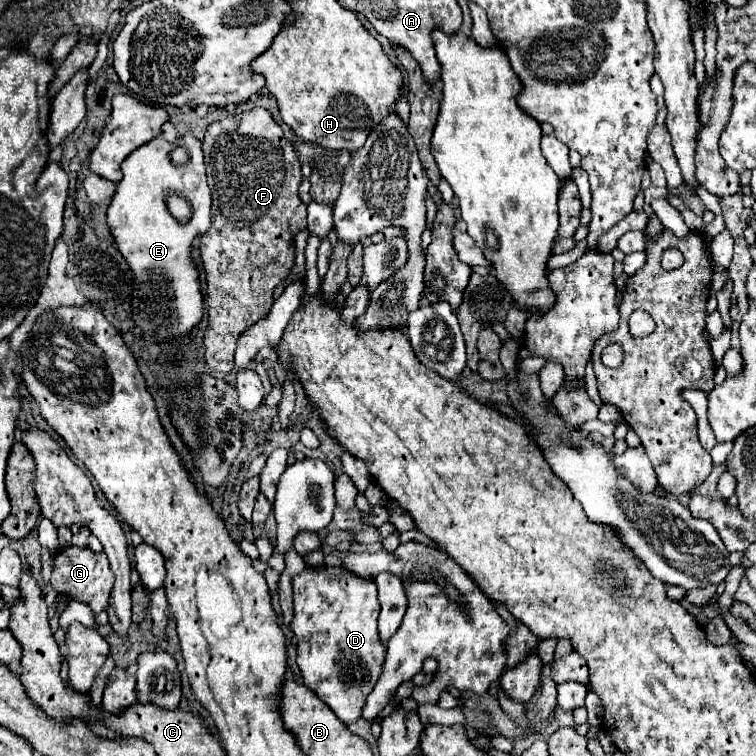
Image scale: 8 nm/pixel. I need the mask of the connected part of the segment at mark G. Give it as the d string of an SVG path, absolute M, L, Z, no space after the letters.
M79 546L63 548L63 554L59 554L59 560L55 562L55 570L51 578L51 586L57 592L67 592L73 600L89 604L95 614L101 610L107 610L113 584L115 584L115 576L111 572L107 556L103 552L97 554L97 552L91 552L89 548L79 548Z

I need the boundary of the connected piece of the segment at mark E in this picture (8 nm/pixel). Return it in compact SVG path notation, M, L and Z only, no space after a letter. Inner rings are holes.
M183 134L175 142L165 142L161 136L139 146L121 164L123 178L117 184L113 200L107 208L107 224L115 240L115 248L127 260L133 272L131 318L143 336L153 336L155 344L167 348L175 340L191 334L203 318L203 292L199 272L191 260L191 242L209 230L211 224L211 190L205 178L201 142ZM175 146L185 146L189 162L173 166L169 152ZM167 194L179 194L193 206L193 216L187 224L179 224L167 210ZM161 276L161 278L149 278Z

